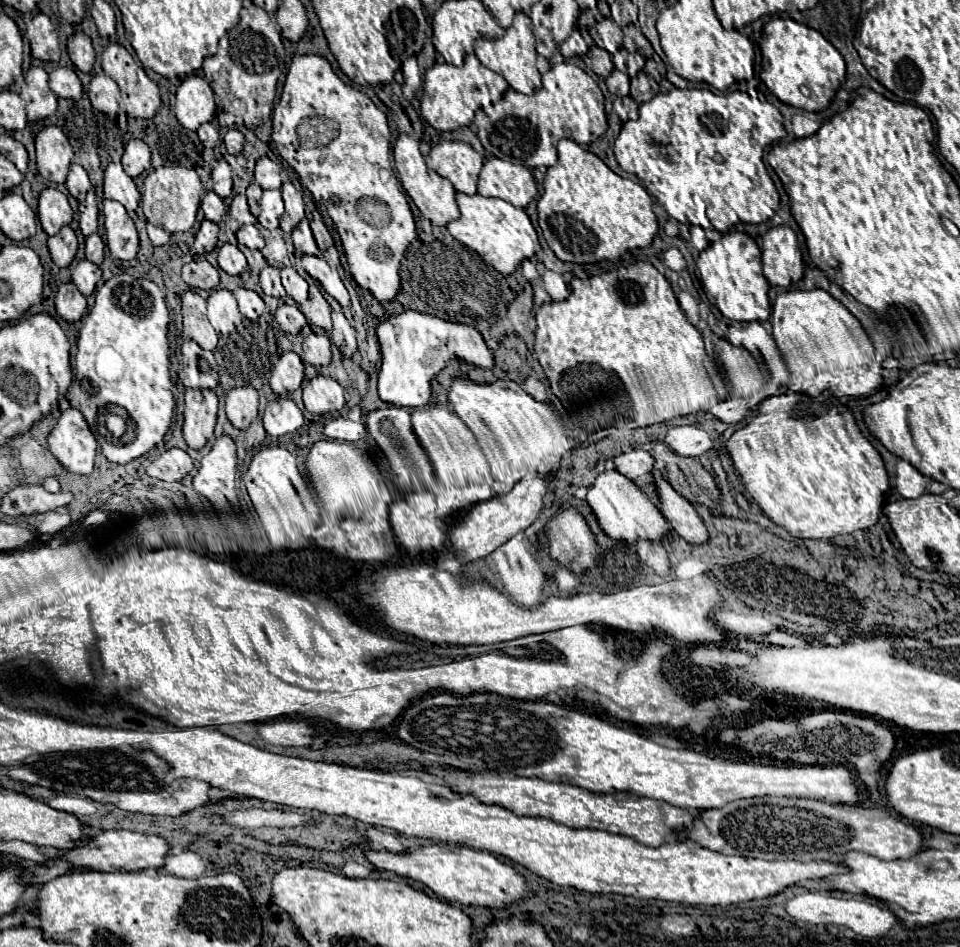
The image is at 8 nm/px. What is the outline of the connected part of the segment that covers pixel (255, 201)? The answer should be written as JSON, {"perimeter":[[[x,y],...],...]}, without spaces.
{"perimeter":[[[251,183],[251,185],[247,187],[247,199],[249,199],[249,207],[251,207],[251,215],[253,215],[253,217],[259,217],[261,193],[263,193],[263,189],[261,189],[259,185],[255,185],[255,183]]]}

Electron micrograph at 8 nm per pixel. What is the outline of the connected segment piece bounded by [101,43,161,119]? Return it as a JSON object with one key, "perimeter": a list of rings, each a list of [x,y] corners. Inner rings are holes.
{"perimeter":[[[107,45],[101,65],[103,71],[119,85],[123,97],[121,105],[127,115],[151,119],[157,113],[161,105],[159,87],[145,75],[143,67],[135,63],[123,45]]]}

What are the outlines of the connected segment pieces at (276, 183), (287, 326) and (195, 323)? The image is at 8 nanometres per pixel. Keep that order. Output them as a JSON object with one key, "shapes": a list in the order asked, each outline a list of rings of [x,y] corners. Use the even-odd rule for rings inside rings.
{"shapes":[[[[269,157],[257,159],[255,183],[259,183],[263,189],[279,189],[283,181],[285,181],[283,169],[277,163],[273,163]]],[[[281,305],[277,311],[275,311],[275,319],[279,323],[279,327],[285,331],[285,333],[291,333],[291,335],[297,335],[303,325],[307,323],[305,315],[295,307],[295,305]]],[[[189,289],[181,295],[181,313],[183,313],[183,335],[187,339],[197,341],[203,349],[215,351],[217,347],[217,331],[207,319],[205,299]]]]}

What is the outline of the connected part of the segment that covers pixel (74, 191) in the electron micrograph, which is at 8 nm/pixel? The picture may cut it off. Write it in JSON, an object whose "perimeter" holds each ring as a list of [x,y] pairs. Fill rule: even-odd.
{"perimeter":[[[73,163],[69,167],[69,175],[67,175],[67,181],[65,181],[69,193],[77,199],[77,201],[83,201],[87,191],[91,189],[91,181],[89,181],[89,175],[87,171],[79,165],[79,163]]]}

